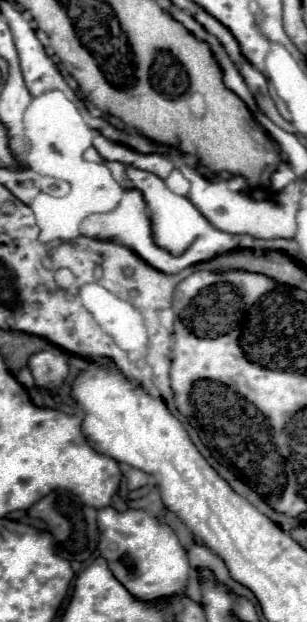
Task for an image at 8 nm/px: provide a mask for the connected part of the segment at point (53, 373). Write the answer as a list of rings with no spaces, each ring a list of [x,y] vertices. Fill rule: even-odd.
[[[50,348],[34,354],[28,362],[34,382],[40,390],[54,392],[68,376],[68,354],[60,348]]]

